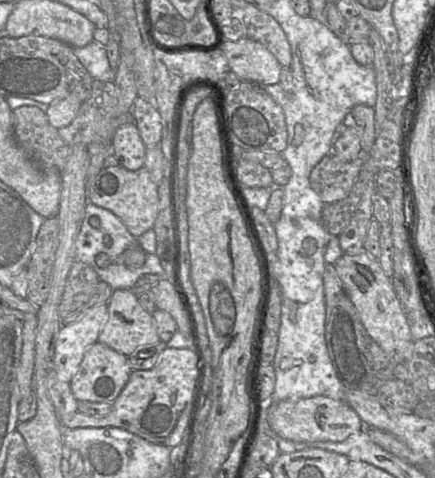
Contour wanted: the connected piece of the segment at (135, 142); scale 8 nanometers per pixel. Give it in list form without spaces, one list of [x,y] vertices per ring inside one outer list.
[[[135,122],[120,126],[112,136],[112,154],[130,171],[144,167],[146,149]]]

